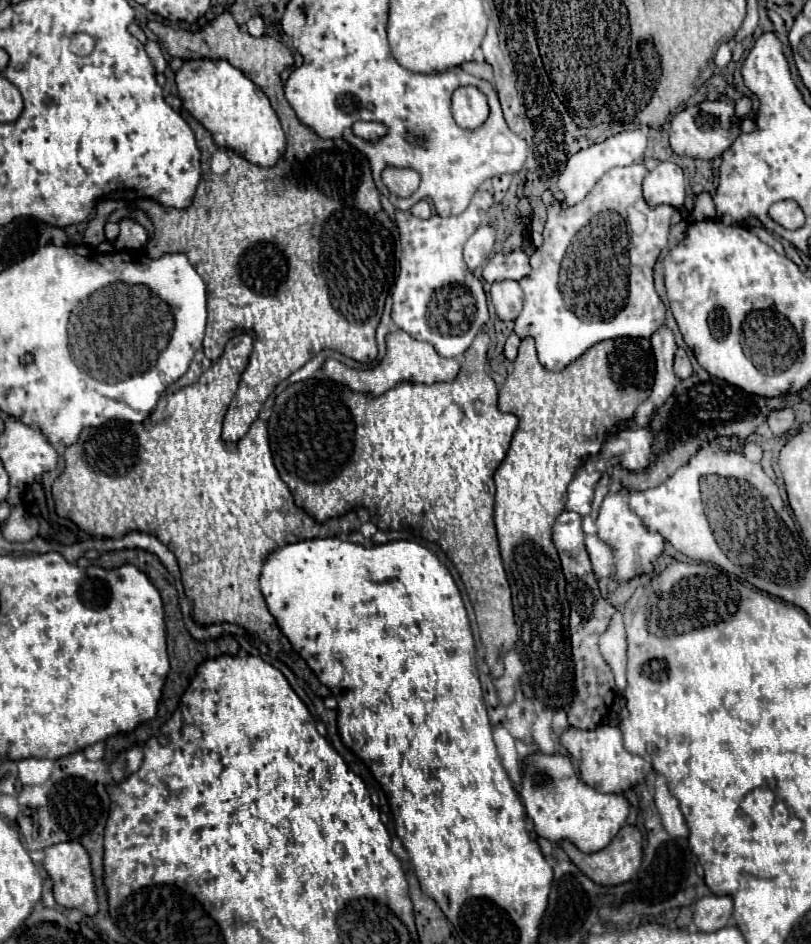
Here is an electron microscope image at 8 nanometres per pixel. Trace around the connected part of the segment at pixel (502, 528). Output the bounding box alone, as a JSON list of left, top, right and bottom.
[495,337,655,711]

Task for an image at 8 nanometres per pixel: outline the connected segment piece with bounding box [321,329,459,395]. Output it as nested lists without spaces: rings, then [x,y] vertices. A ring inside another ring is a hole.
[[[399,329],[397,333],[387,335],[387,355],[383,357],[383,361],[377,367],[373,367],[373,369],[351,369],[351,367],[345,367],[343,363],[339,363],[337,359],[327,359],[321,369],[327,373],[329,379],[333,379],[341,385],[347,385],[351,391],[381,395],[401,381],[413,381],[413,383],[451,381],[451,379],[455,379],[455,375],[459,371],[459,363],[457,363],[457,359],[445,359],[445,357],[437,355],[435,349],[431,347],[431,343],[411,339],[405,331]]]

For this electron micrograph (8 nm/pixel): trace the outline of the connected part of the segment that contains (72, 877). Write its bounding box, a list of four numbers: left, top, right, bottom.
[43,841,99,917]

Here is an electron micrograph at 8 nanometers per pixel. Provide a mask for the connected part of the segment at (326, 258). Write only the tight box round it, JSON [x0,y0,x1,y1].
[135,11,399,441]

